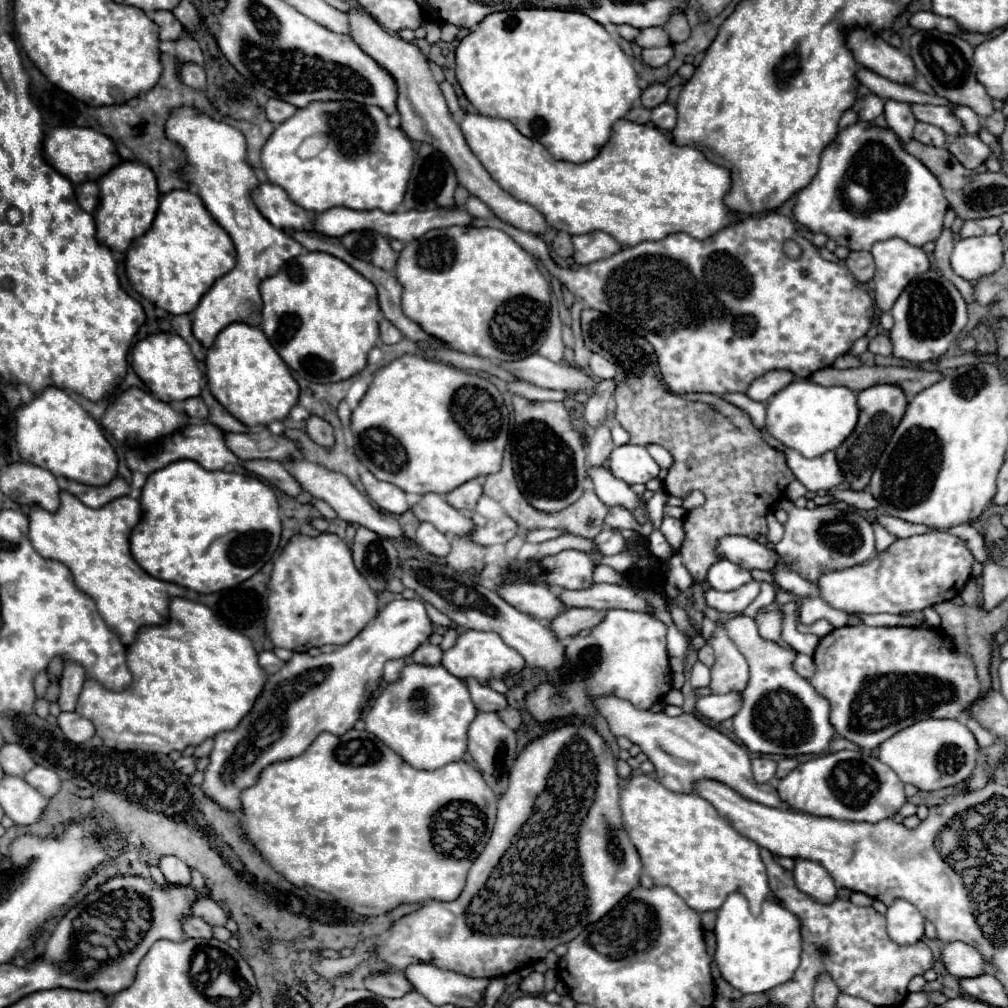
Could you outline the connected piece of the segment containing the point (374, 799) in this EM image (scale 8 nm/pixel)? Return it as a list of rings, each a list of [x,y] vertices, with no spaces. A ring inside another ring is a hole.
[[[349,730],[343,736],[333,736],[329,732],[321,732],[315,738],[315,742],[301,756],[267,766],[261,772],[257,784],[243,792],[241,800],[243,800],[243,830],[247,832],[251,842],[259,848],[259,852],[267,858],[267,862],[273,868],[277,868],[277,872],[281,872],[291,884],[297,884],[297,888],[305,888],[305,892],[309,892],[311,896],[317,896],[319,900],[337,902],[343,908],[349,908],[363,916],[381,916],[381,914],[397,908],[399,904],[417,904],[417,902],[425,902],[431,898],[447,900],[447,902],[455,900],[465,886],[467,872],[473,864],[475,846],[479,844],[483,834],[491,834],[491,828],[495,824],[495,810],[497,810],[495,792],[487,786],[481,770],[475,768],[471,762],[465,762],[465,760],[451,762],[451,764],[447,764],[439,770],[433,770],[433,772],[417,770],[417,768],[409,766],[399,754],[395,754],[385,742],[371,736],[369,732],[359,732],[359,730]],[[441,834],[449,834],[447,838],[453,840],[453,846],[449,848],[449,852],[443,852],[443,848],[441,848]]]

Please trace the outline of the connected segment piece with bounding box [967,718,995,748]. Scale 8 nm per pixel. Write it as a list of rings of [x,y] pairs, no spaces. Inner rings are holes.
[[[969,718],[969,720],[967,720],[967,728],[975,734],[975,740],[979,742],[979,746],[981,746],[981,748],[989,748],[989,746],[993,746],[995,736],[993,736],[991,732],[985,732],[985,728],[981,728],[973,718]]]

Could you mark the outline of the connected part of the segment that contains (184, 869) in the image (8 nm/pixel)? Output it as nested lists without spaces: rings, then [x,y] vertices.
[[[161,856],[159,868],[161,868],[167,882],[179,884],[179,886],[189,886],[191,884],[189,866],[183,860],[179,860],[177,856]]]

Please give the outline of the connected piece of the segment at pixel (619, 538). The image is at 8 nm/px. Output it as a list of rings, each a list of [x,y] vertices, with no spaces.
[[[609,526],[595,538],[595,542],[597,542],[601,554],[617,554],[627,546],[623,534],[615,528],[609,528]]]

